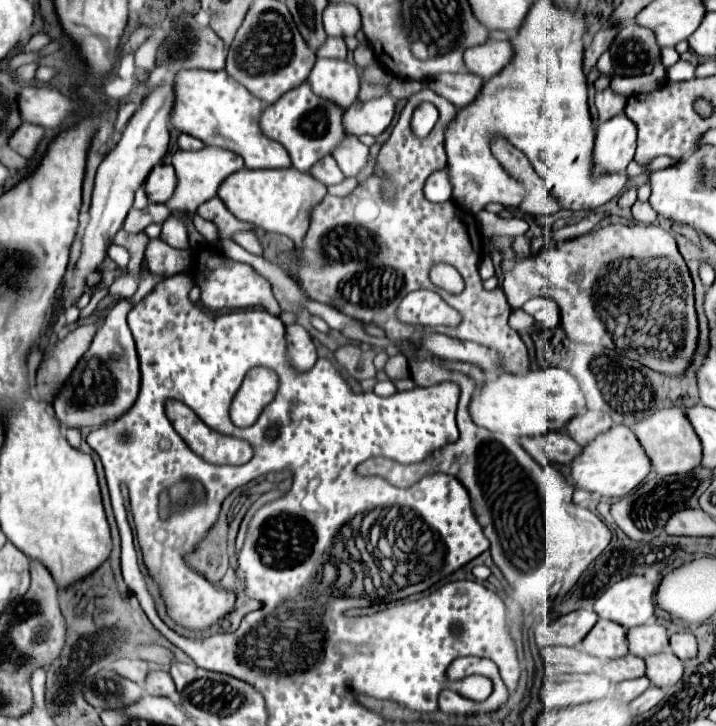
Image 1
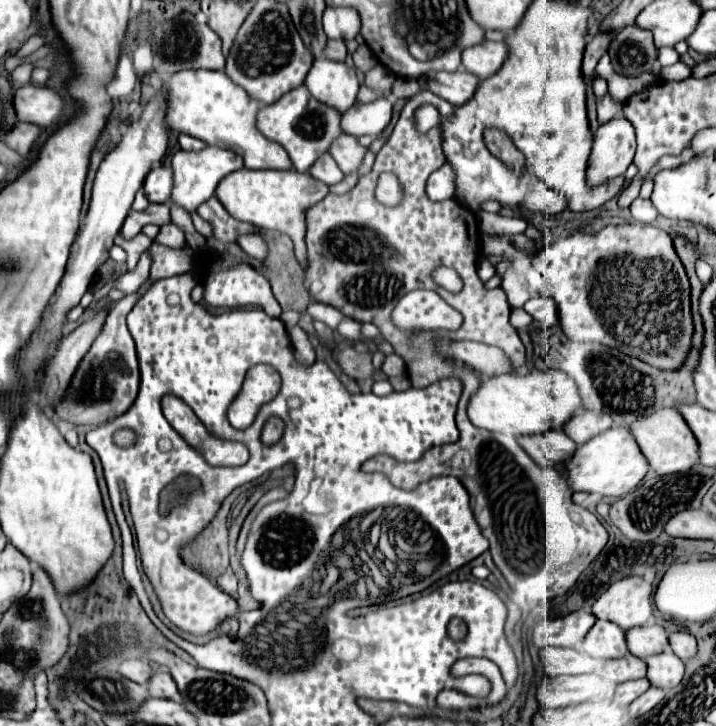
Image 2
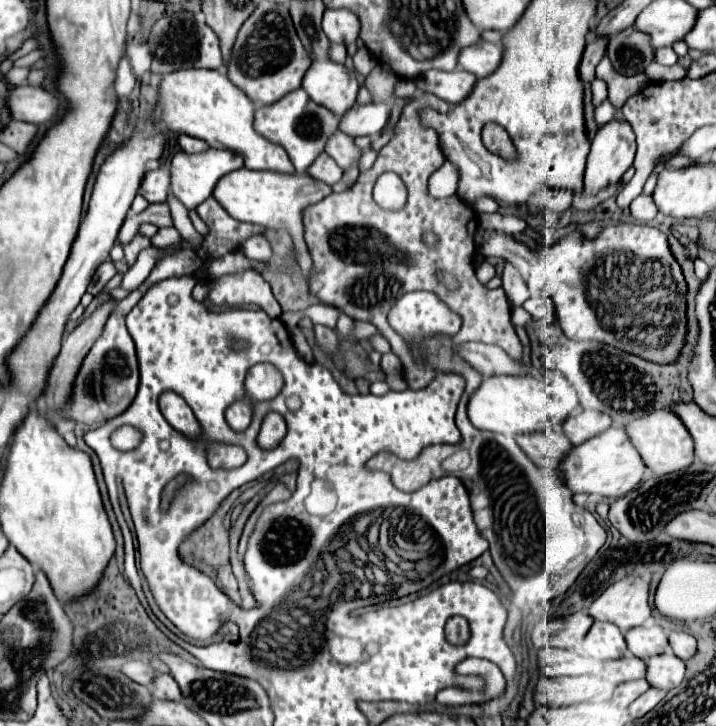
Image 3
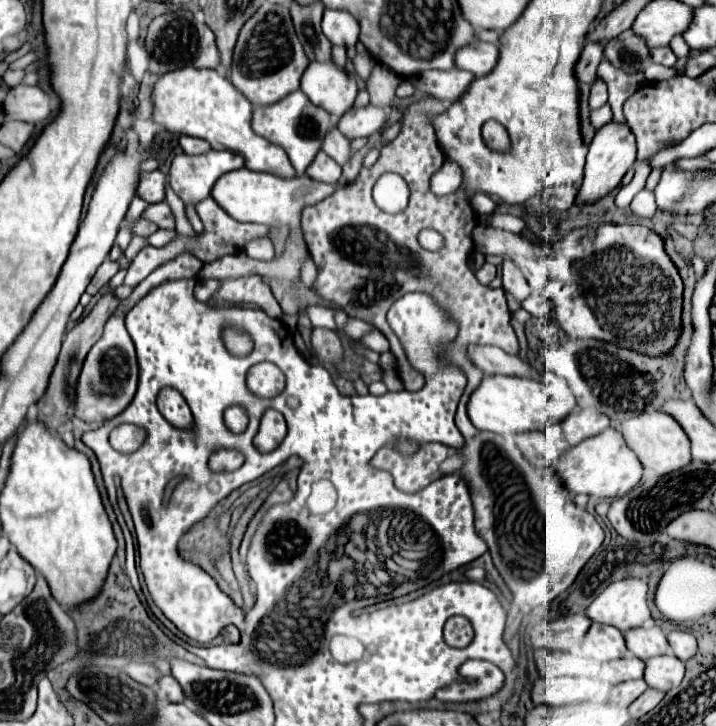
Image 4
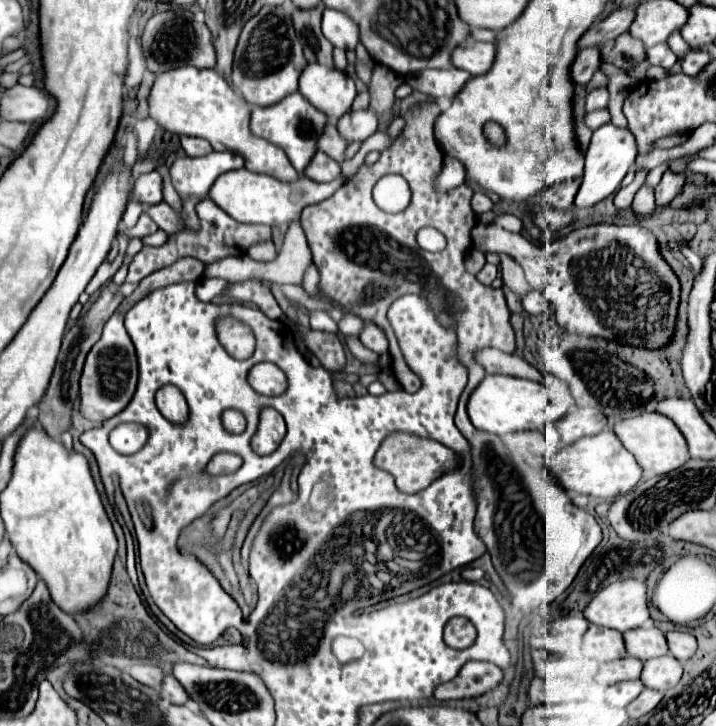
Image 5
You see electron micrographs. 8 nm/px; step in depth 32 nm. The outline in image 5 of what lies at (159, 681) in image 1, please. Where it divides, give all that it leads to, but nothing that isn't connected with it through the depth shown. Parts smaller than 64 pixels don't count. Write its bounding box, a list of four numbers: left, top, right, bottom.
[160,676,188,704]

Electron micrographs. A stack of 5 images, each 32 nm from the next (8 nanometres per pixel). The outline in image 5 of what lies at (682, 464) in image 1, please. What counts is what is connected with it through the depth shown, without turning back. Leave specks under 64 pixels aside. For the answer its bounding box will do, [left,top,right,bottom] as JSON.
[614,412,690,476]

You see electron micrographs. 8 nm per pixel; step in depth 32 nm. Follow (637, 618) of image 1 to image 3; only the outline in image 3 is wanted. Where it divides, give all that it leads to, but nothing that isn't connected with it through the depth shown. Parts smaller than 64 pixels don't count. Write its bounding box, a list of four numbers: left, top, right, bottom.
[590,576,654,632]

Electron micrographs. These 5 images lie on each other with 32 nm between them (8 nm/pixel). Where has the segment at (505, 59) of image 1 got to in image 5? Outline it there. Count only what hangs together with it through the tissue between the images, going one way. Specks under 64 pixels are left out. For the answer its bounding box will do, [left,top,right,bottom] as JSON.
[452,40,496,76]

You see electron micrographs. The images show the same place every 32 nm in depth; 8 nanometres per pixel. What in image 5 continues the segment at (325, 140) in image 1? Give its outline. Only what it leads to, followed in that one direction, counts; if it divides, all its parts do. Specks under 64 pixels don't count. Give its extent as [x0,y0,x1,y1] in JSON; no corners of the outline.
[250,92,330,176]

